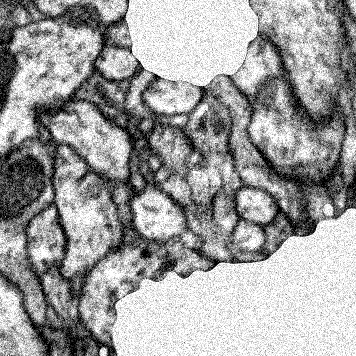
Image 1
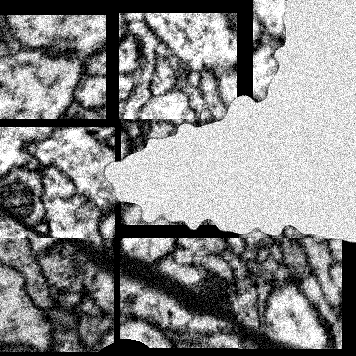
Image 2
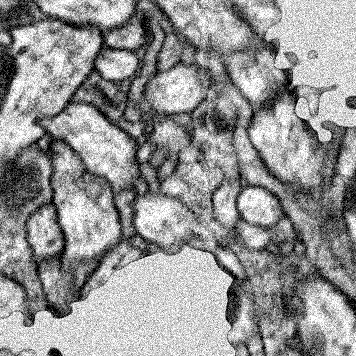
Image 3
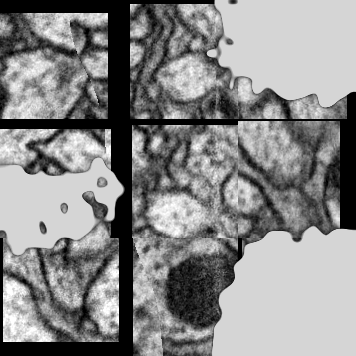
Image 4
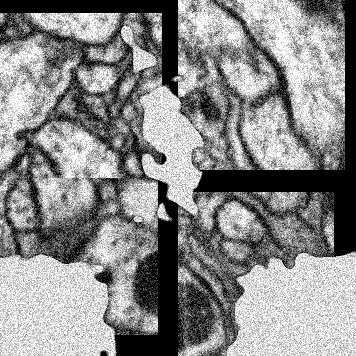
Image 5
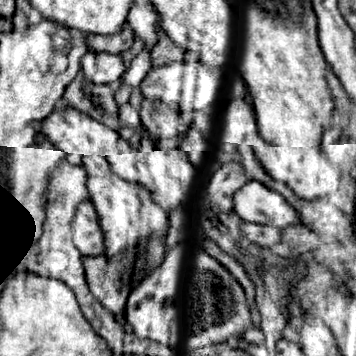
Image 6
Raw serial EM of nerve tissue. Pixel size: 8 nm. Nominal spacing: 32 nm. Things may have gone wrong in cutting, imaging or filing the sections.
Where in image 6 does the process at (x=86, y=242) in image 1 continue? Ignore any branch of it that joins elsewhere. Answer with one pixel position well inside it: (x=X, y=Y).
(x=126, y=213)

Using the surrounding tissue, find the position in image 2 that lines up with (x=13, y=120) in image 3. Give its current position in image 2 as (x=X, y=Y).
(x=0, y=149)

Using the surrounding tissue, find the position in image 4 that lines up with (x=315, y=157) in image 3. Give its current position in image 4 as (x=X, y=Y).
(x=296, y=145)

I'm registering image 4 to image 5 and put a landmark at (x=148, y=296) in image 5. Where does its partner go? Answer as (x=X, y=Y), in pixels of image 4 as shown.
(x=180, y=303)

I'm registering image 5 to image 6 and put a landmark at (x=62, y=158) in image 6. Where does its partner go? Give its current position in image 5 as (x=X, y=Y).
(x=9, y=169)

